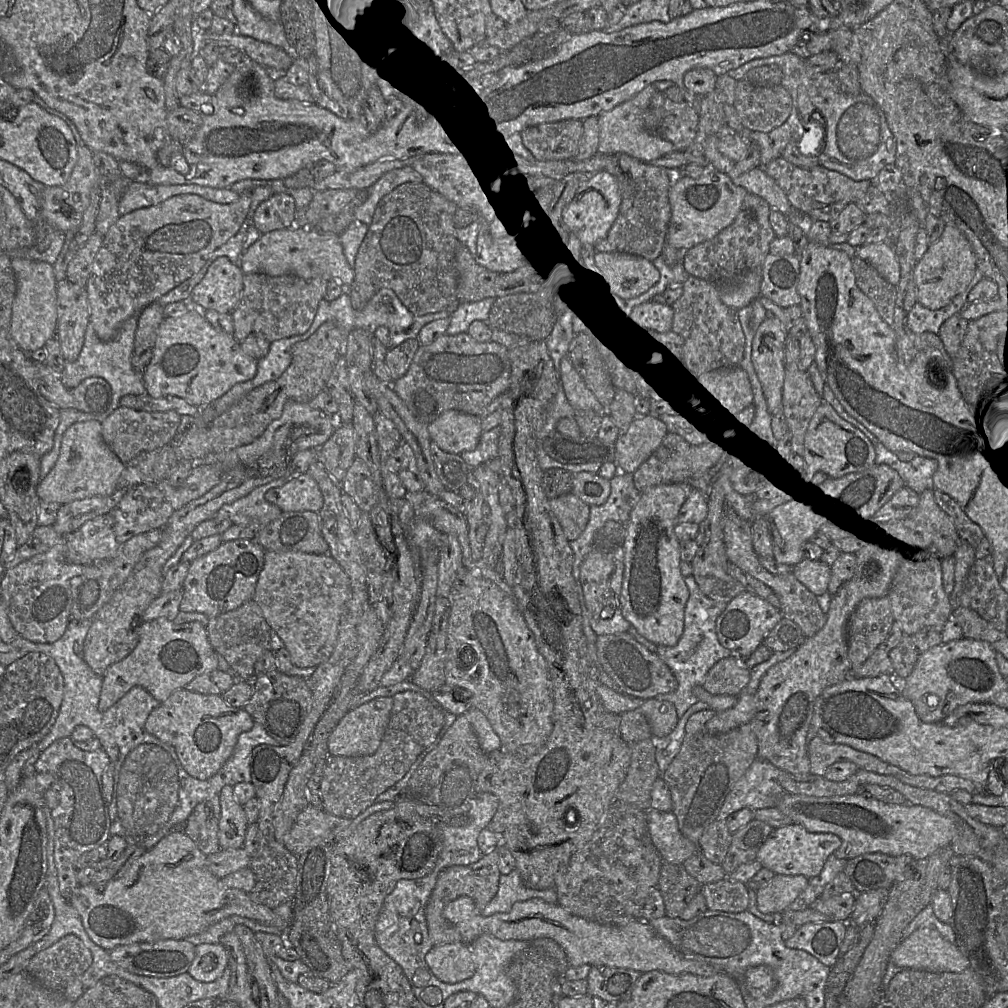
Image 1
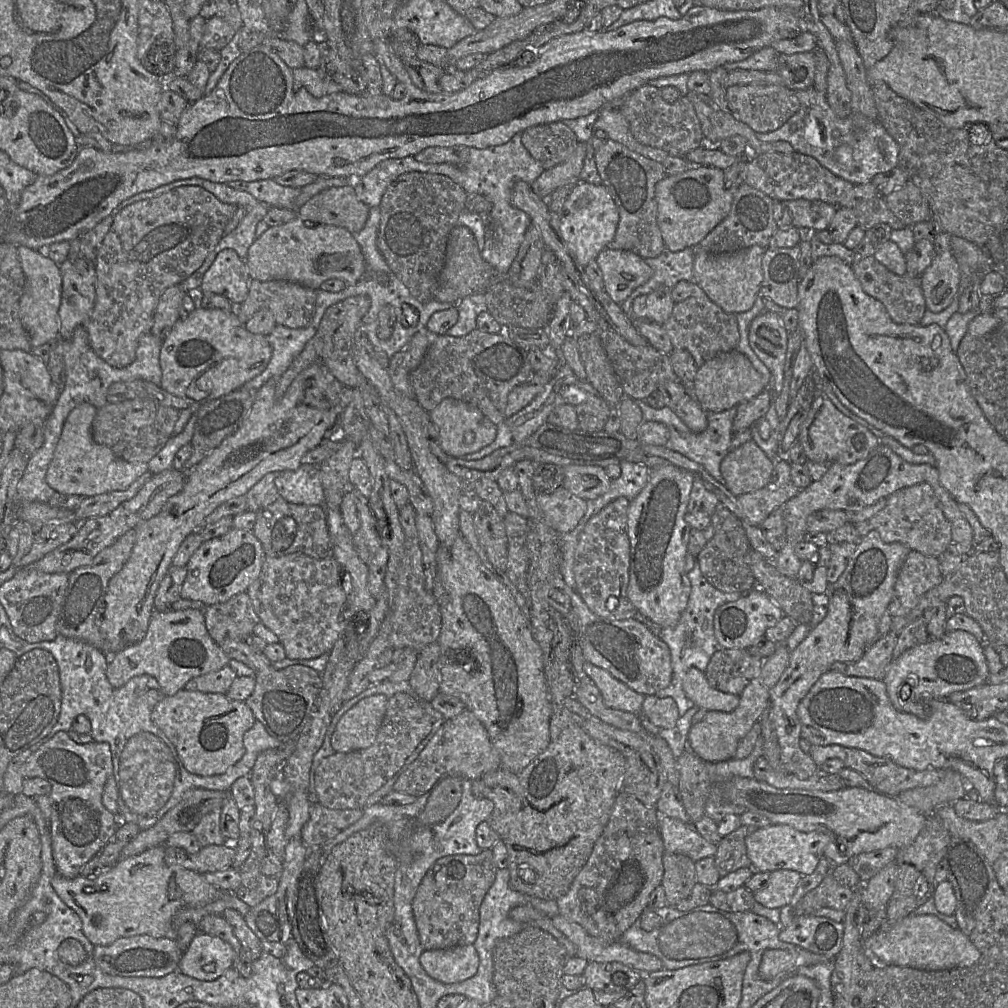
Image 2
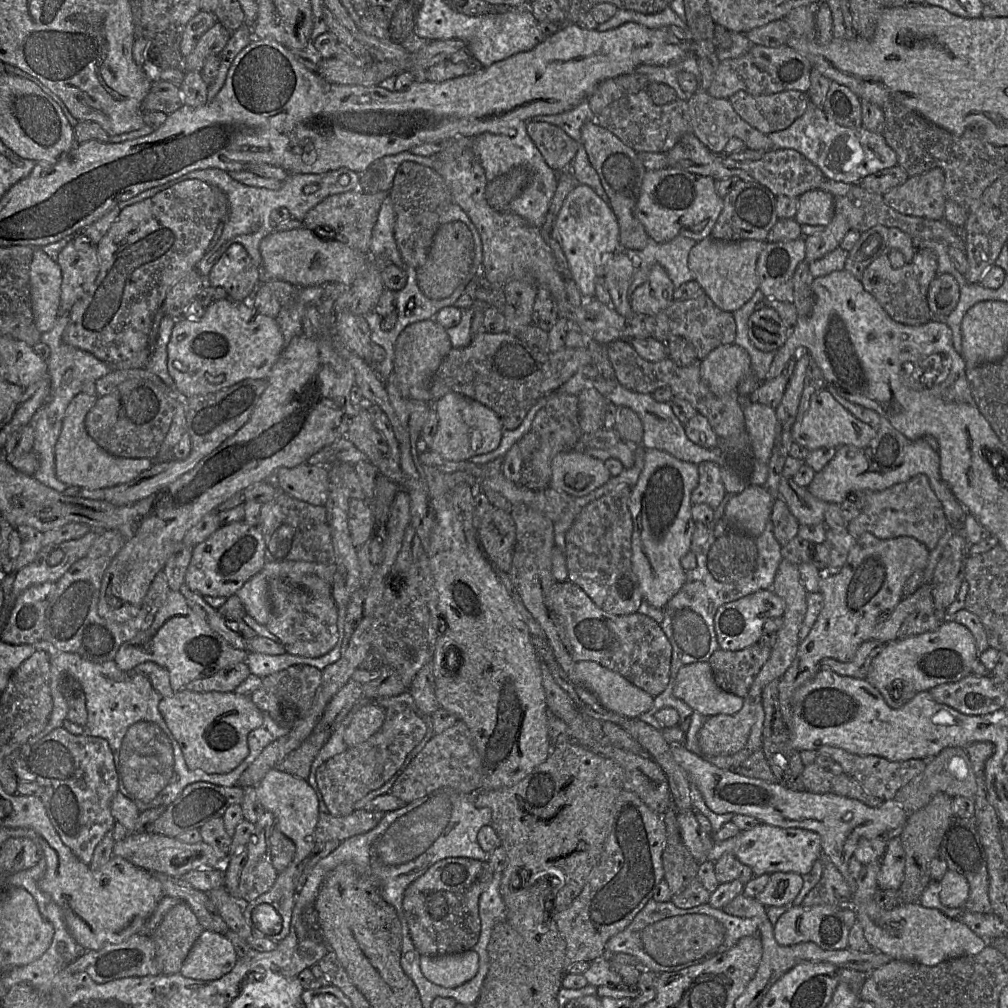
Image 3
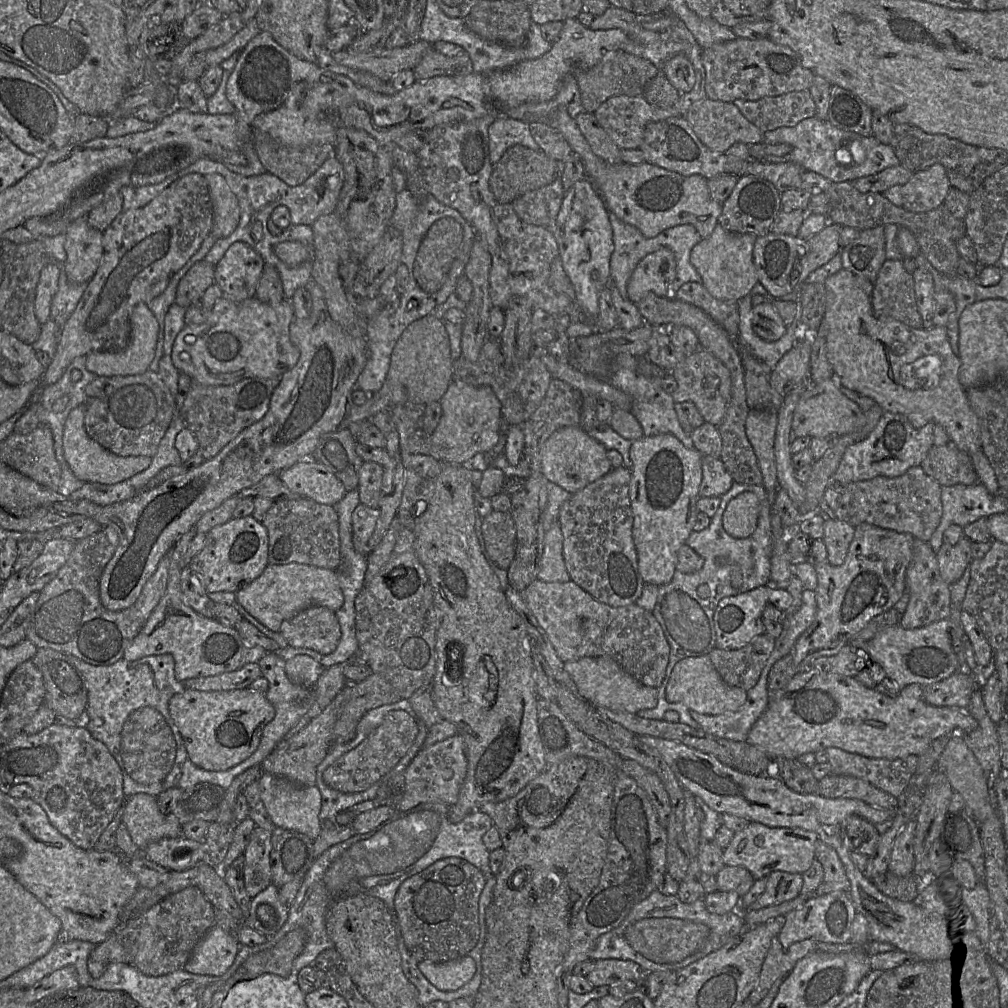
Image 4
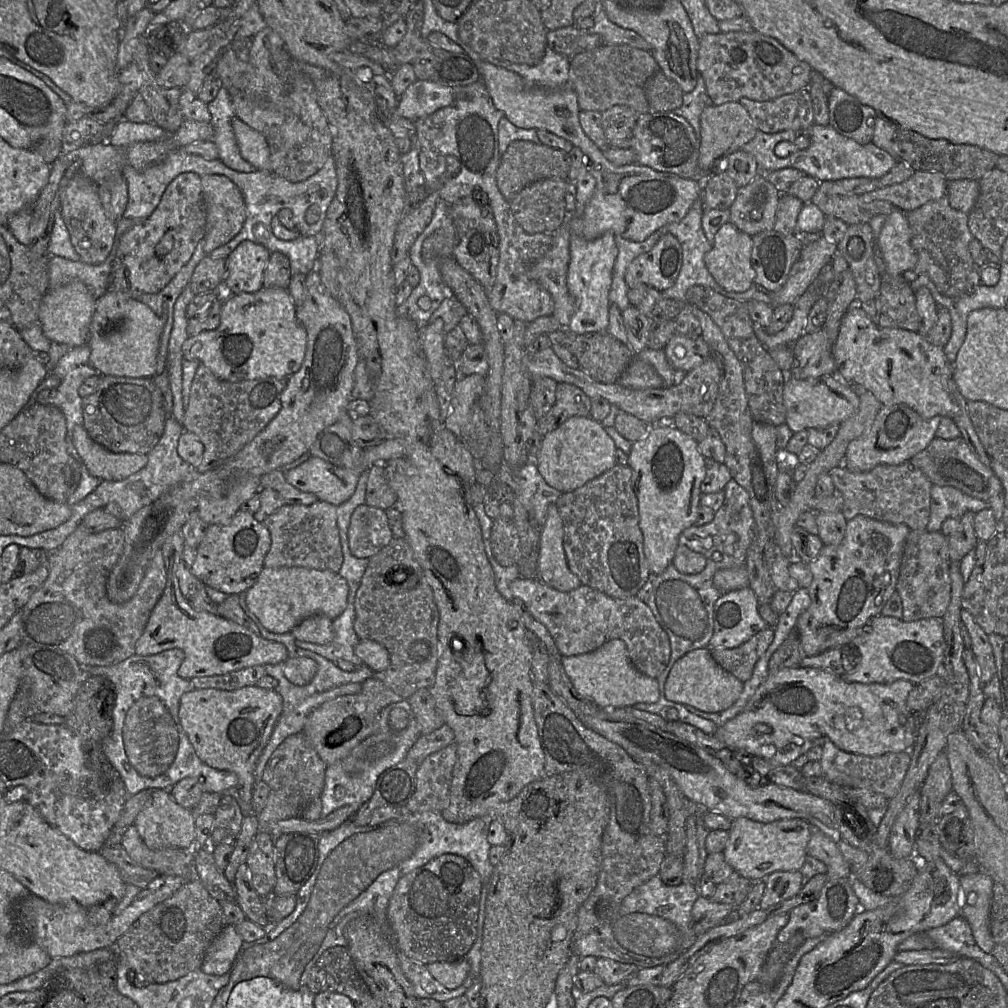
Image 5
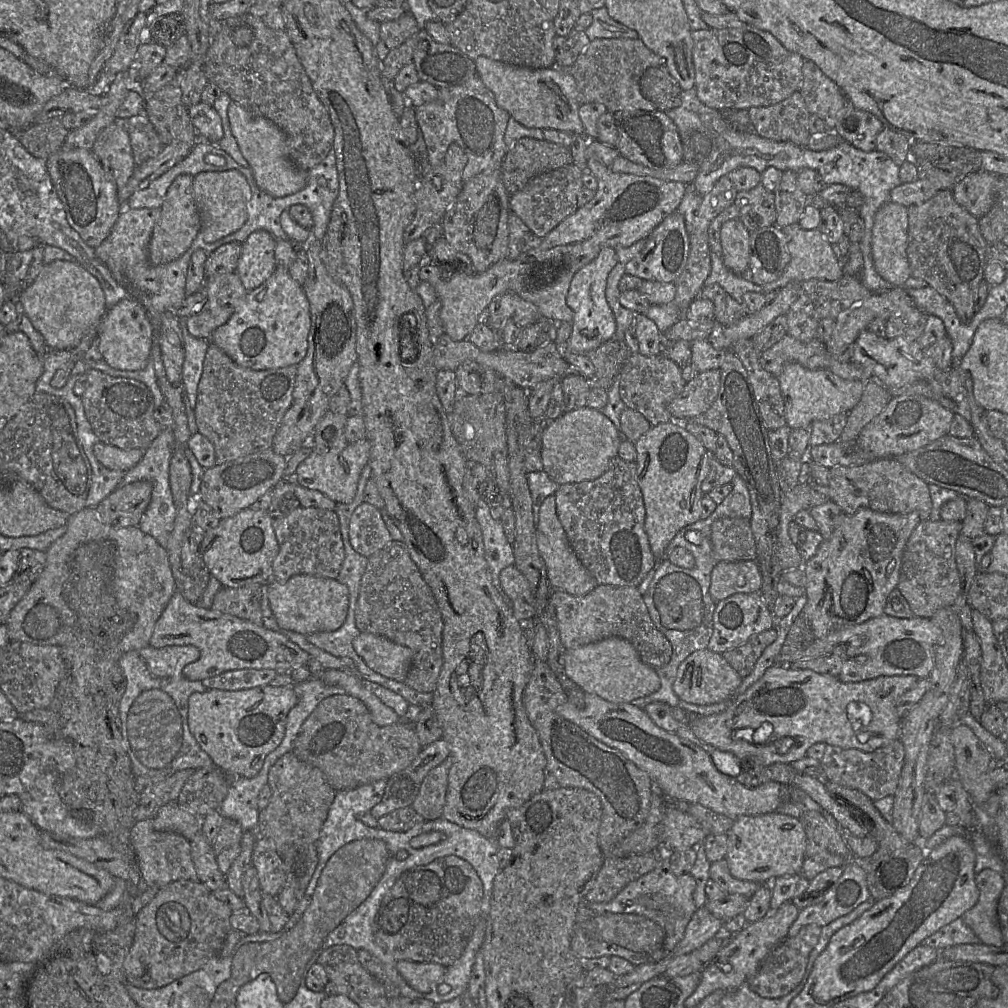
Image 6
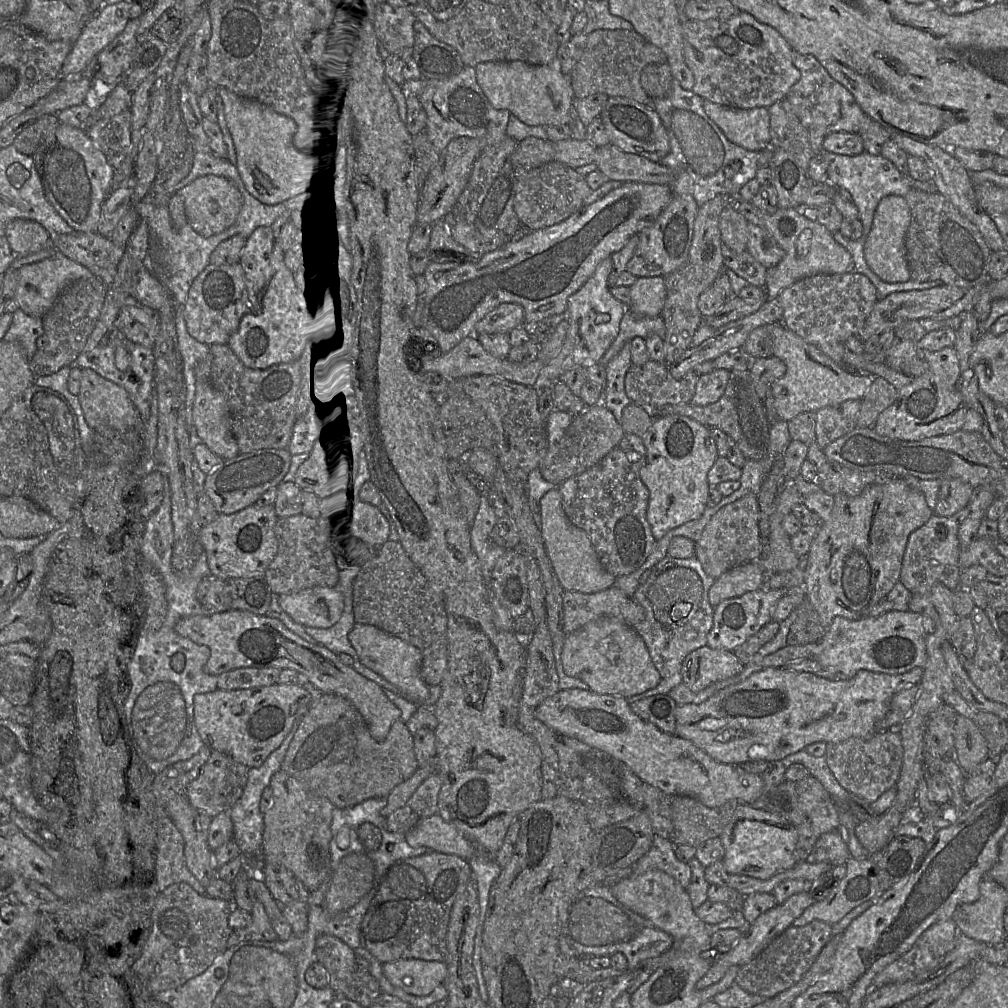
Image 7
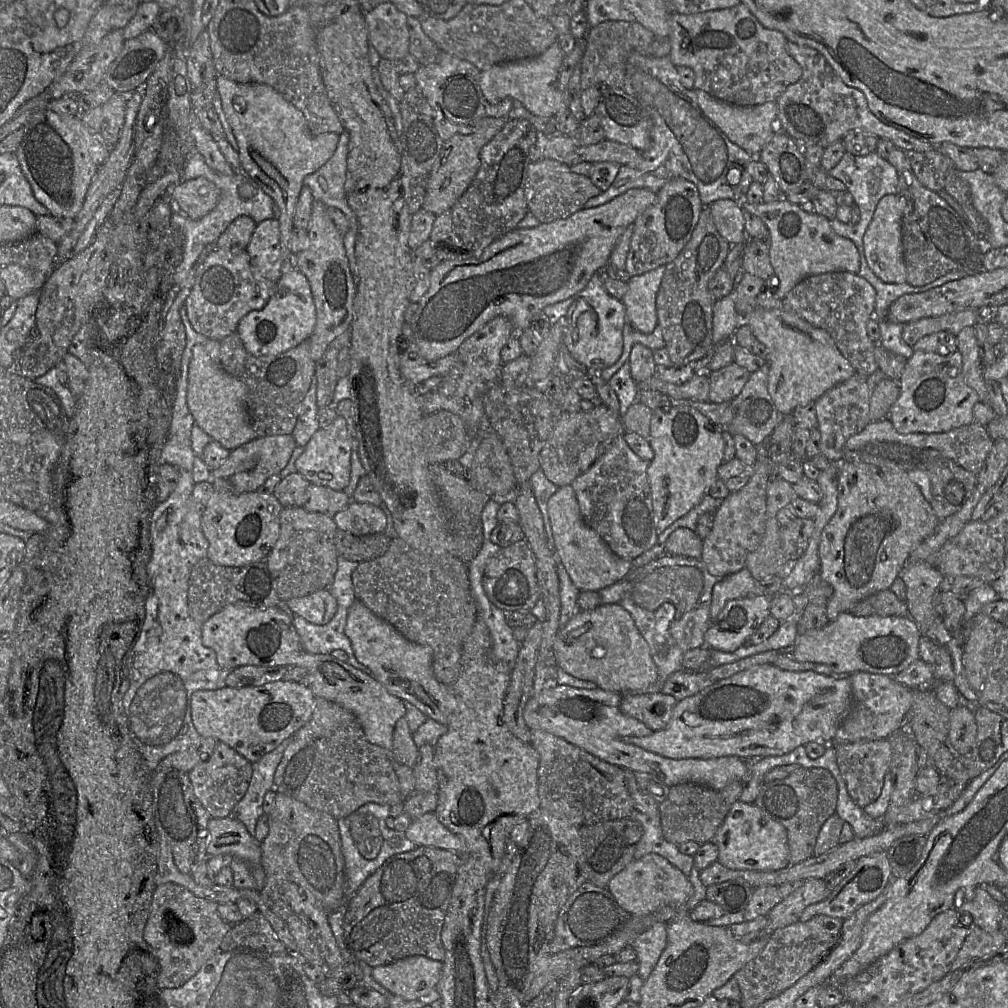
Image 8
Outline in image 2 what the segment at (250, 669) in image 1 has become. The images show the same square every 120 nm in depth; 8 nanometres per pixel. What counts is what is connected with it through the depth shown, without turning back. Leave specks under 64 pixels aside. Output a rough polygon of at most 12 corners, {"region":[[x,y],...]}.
{"region":[[245,592],[207,606],[216,643],[246,640],[260,622]]}

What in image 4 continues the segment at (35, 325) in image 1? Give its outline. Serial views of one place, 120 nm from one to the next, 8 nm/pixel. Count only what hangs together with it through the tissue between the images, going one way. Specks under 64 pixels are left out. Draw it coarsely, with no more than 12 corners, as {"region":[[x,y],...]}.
{"region":[[51,260],[40,273],[35,315],[40,325],[51,319],[61,264]]}

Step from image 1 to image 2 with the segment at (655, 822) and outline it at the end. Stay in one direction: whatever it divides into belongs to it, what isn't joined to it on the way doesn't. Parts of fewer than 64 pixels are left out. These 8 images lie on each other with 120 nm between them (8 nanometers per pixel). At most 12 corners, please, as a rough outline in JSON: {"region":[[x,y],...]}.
{"region":[[661,816],[666,853],[697,862],[714,857],[718,845],[705,840],[694,824]]}

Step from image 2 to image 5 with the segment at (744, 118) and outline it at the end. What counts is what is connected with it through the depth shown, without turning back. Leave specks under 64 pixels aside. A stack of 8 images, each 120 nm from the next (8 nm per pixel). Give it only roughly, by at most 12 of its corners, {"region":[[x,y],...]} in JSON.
{"region":[[806,88],[769,101],[741,98],[756,128],[802,134],[814,124]]}

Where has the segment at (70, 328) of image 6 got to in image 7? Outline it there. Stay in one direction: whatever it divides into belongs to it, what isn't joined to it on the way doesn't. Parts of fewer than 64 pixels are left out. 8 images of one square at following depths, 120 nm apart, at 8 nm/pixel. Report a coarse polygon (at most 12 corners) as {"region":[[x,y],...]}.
{"region":[[54,257],[17,269],[13,299],[43,317],[72,282],[93,274]]}

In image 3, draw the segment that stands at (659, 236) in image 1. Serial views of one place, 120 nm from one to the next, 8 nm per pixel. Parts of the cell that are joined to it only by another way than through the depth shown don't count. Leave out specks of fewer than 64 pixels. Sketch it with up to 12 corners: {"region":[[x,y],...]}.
{"region":[[590,120],[580,144],[617,218],[620,248],[649,235],[635,207],[647,169],[638,153]]}

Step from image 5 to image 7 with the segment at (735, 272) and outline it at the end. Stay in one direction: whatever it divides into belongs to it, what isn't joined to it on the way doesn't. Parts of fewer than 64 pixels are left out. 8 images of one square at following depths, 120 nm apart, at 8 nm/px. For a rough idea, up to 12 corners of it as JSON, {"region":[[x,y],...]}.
{"region":[[733,204],[719,218],[722,242],[747,250],[749,222]]}

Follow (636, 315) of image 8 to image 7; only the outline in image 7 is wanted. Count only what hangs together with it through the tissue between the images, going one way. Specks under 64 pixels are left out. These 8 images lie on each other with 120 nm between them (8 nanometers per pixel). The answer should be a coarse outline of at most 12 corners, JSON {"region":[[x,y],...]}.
{"region":[[639,277],[630,286],[629,309],[660,316],[664,277]]}

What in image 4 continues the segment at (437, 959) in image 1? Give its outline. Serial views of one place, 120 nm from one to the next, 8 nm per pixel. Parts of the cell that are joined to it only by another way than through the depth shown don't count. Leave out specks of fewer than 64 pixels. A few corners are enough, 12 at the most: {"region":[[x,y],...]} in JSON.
{"region":[[465,955],[445,962],[418,962],[427,980],[454,991],[475,974]]}

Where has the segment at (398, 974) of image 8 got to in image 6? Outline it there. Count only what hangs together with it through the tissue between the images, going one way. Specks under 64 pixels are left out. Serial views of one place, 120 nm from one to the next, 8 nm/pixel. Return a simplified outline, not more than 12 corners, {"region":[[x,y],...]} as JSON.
{"region":[[402,960],[396,969],[414,990],[429,993],[447,967]]}

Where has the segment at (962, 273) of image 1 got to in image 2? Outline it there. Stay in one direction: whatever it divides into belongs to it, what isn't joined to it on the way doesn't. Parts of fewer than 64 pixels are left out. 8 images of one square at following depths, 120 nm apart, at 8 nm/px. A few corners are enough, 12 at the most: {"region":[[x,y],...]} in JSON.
{"region":[[937,253],[920,275],[927,309],[945,310],[959,296],[953,253]]}

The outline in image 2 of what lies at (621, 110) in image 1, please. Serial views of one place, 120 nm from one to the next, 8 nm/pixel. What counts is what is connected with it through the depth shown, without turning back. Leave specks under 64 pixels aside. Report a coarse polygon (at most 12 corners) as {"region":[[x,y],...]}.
{"region":[[602,108],[589,142],[594,150],[607,139],[662,163],[669,155],[638,142],[619,108]]}

